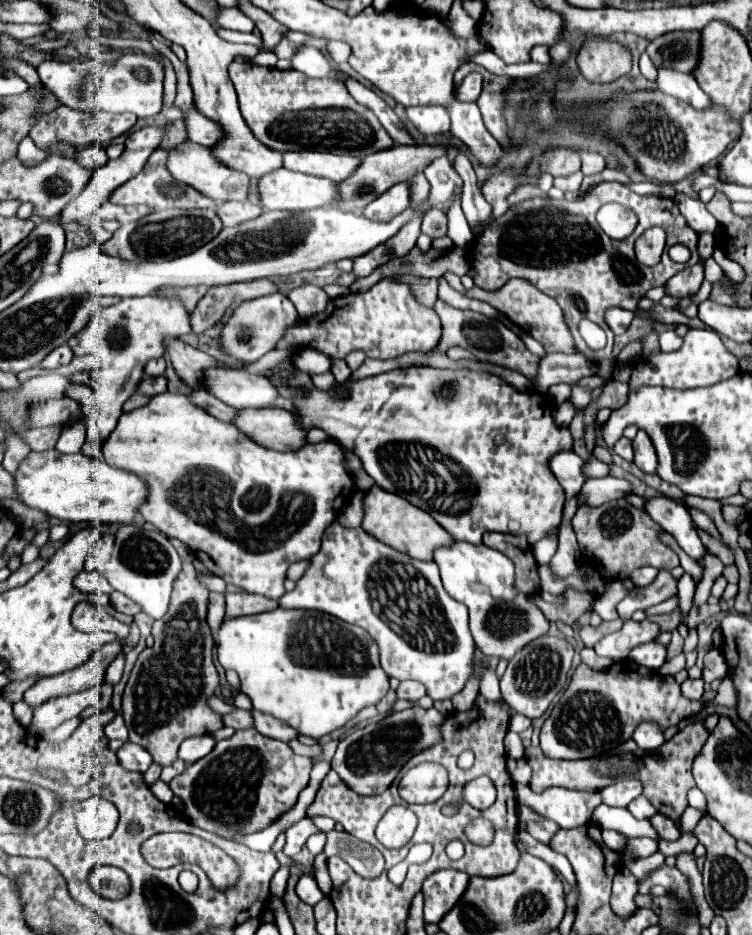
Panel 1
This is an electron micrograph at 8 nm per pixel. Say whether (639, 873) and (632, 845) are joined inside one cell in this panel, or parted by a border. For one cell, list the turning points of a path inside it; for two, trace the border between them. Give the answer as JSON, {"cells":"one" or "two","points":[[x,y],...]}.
{"cells":"two","points":[[633,859],[649,857],[652,854],[658,852],[659,850]]}

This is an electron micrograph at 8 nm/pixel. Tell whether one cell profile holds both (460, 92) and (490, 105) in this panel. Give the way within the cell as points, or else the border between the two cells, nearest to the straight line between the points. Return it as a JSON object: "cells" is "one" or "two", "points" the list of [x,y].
{"cells":"two","points":[[455,86],[459,85],[470,73],[479,73],[482,76],[482,90],[479,94],[478,100],[475,103]]}

